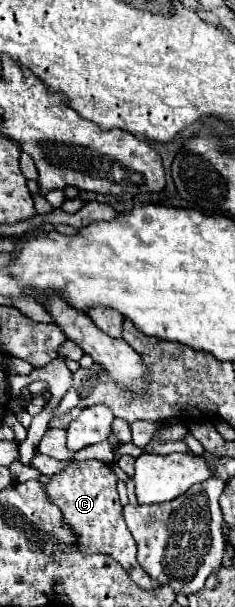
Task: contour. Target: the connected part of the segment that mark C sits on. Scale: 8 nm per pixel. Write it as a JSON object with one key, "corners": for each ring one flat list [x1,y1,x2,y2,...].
{"corners":[[87,459,87,461,73,461,59,473,51,477,51,481,45,485,47,499,55,503,65,523,73,529,77,535,77,545,81,553,105,553,117,559,123,569,129,573,129,577,137,583,137,587,151,591,161,587,155,579,151,579,141,565,135,559,135,543,129,535,129,529,125,527,125,519,121,519,121,503,117,495,117,475,113,469,99,461,99,459]]}

